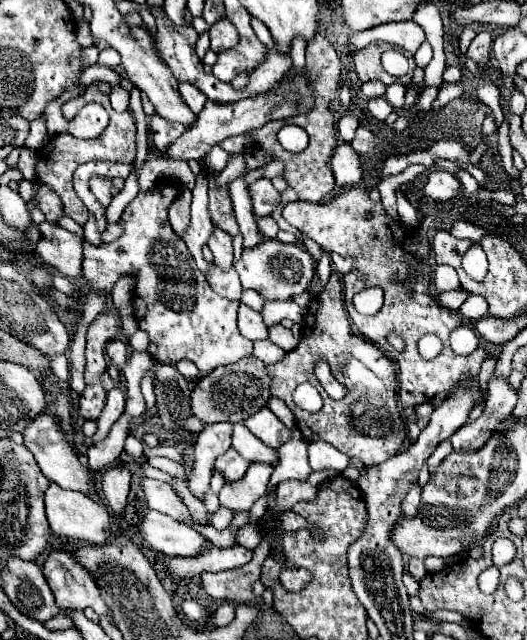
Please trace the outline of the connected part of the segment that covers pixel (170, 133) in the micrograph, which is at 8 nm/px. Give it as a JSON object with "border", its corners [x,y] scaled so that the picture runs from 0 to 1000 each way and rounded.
{"border":[[[290,180],[287,205],[290,205],[290,223],[306,236],[311,227],[321,227],[332,217],[340,217],[340,211],[347,211],[347,205],[355,205],[355,195],[328,192],[328,189],[306,186],[302,180]]]}

